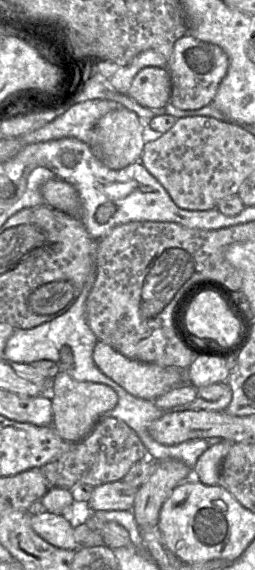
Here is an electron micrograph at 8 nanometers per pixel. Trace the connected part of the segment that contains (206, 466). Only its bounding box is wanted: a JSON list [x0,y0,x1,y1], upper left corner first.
[192,440,236,485]

